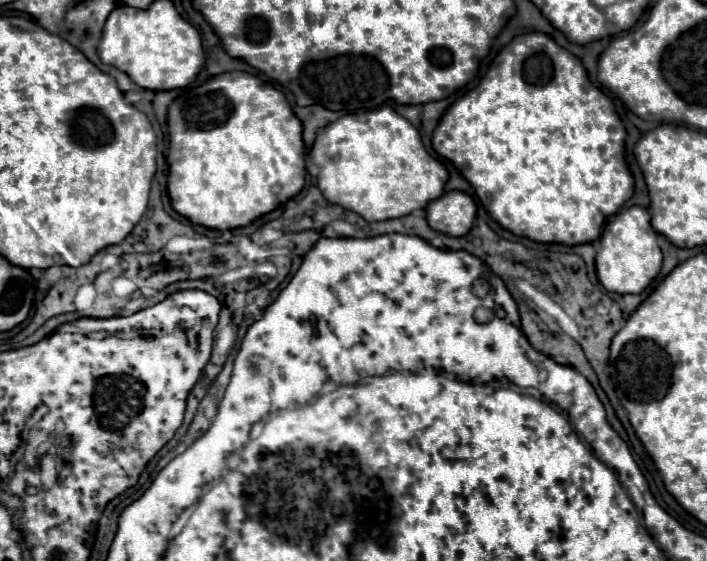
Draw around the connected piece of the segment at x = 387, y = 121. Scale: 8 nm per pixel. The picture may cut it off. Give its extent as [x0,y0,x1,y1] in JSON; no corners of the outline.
[310,106,448,222]

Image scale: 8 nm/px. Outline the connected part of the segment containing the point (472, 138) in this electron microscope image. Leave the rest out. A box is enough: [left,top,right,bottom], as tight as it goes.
[432,32,634,246]

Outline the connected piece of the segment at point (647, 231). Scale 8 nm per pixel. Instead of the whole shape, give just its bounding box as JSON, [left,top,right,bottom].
[596,206,662,294]

